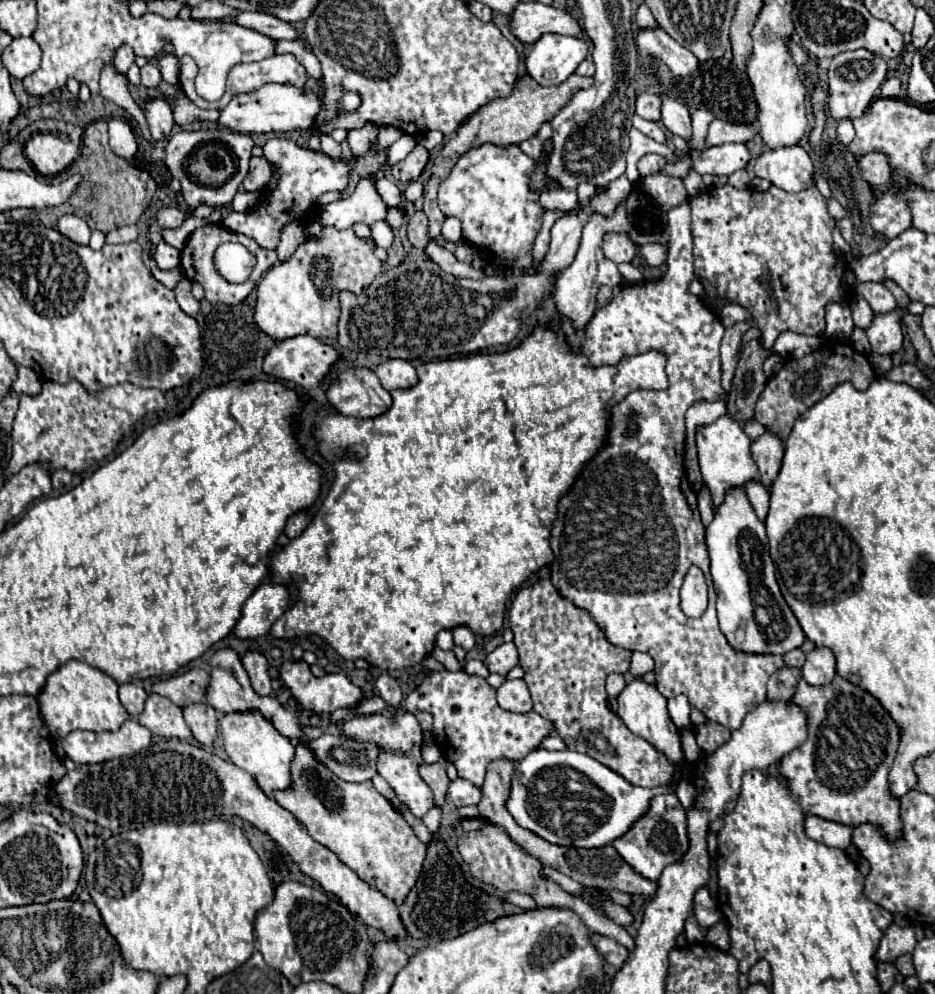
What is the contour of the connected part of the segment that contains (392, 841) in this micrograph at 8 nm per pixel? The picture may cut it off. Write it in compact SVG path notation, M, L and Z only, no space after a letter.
M306 744L296 746L296 758L292 762L292 780L294 784L290 790L274 792L276 802L282 808L286 808L296 820L300 820L316 842L332 850L340 862L344 862L350 870L354 870L360 880L364 880L374 890L380 890L384 896L388 896L396 904L402 904L420 876L420 868L426 856L426 846L414 836L412 828L390 806L390 802L374 788L370 780L360 782L360 784L350 784L350 782L340 780L336 774L332 774L324 764L320 764L314 758L314 754L310 752Z

